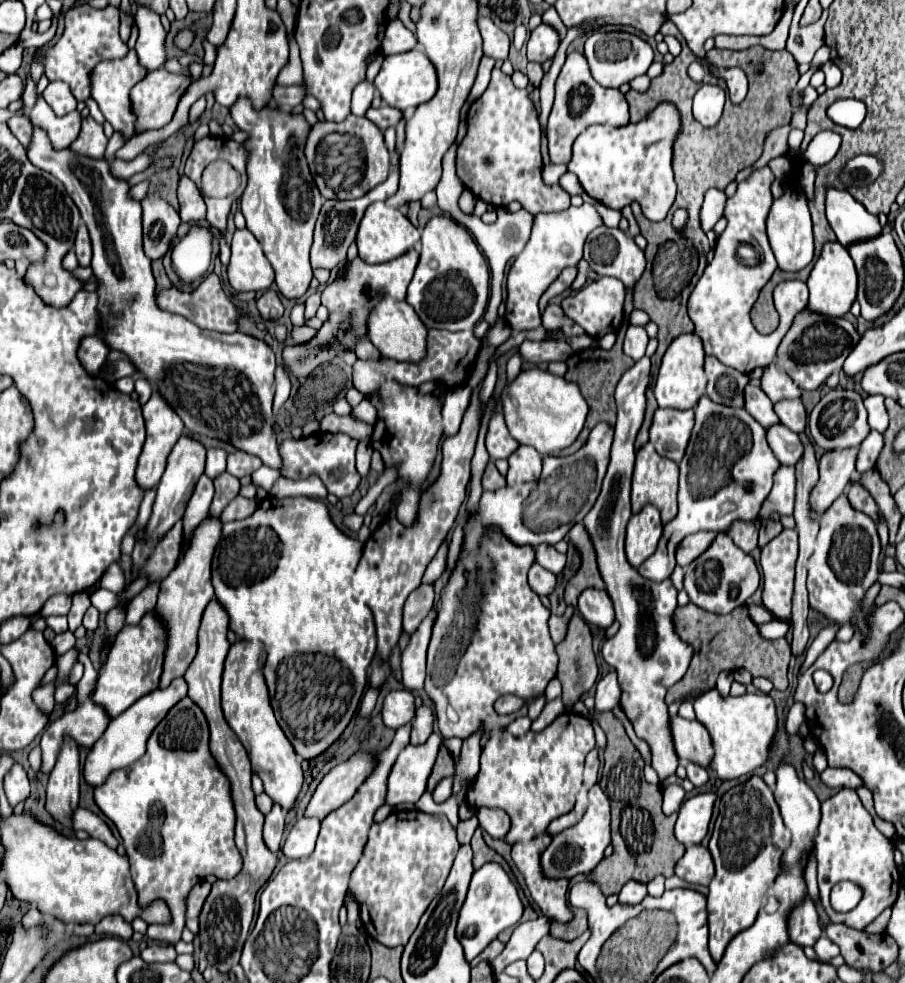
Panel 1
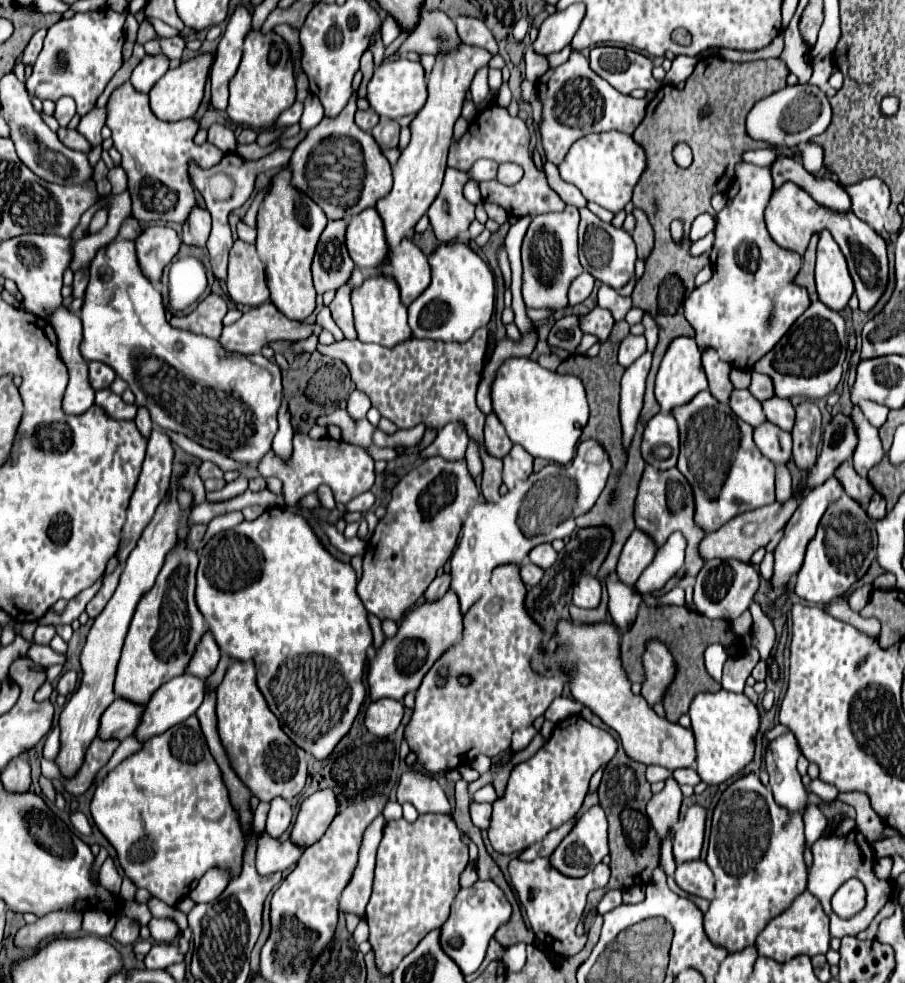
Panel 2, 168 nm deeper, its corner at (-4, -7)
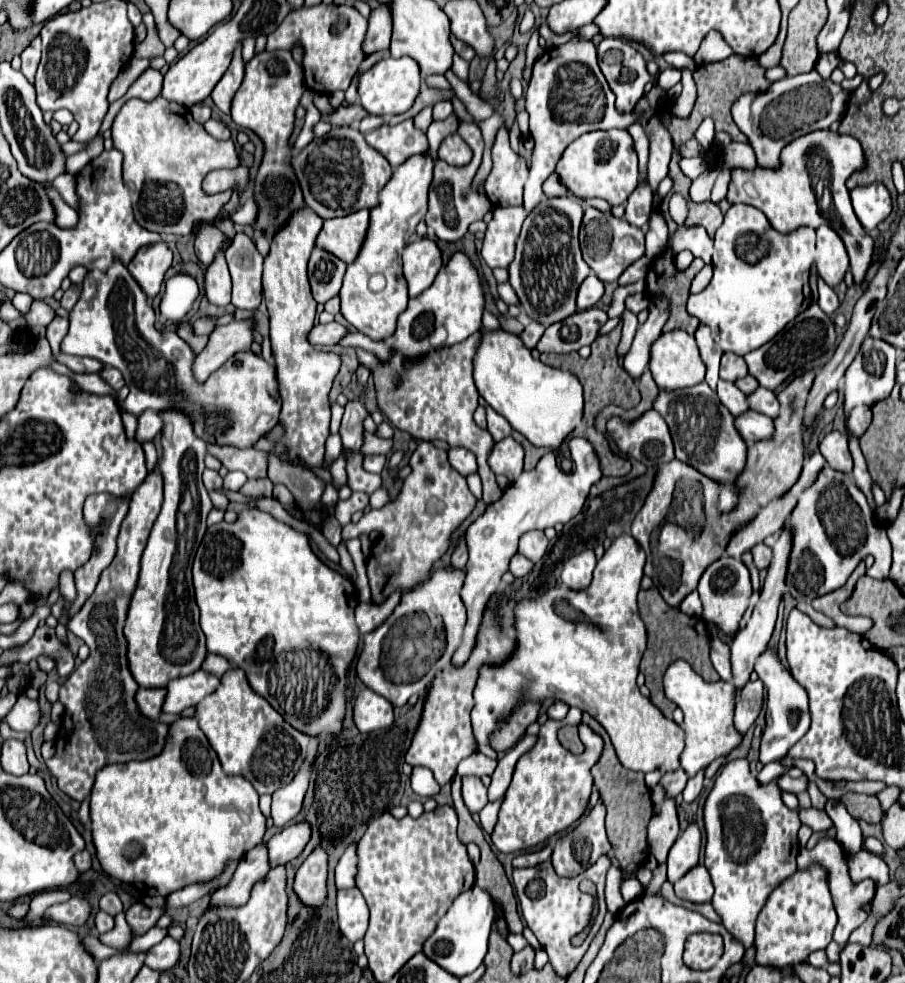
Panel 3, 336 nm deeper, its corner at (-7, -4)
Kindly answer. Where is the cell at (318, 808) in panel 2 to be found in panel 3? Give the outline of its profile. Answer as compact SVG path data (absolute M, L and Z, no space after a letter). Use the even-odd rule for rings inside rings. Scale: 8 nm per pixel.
M307 819L285 827L279 835L273 835L267 843L271 867L285 865L295 857L299 857L309 841L311 841L311 825Z

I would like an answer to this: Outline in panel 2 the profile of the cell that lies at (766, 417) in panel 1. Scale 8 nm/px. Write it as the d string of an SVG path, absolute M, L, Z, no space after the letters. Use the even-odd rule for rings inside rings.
M734 390L730 394L732 412L746 424L756 426L764 422L764 412L760 412L760 402L748 390Z

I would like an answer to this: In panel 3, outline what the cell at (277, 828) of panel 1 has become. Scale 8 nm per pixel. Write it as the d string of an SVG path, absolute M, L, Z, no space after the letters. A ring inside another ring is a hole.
M305 769L305 771L299 771L289 785L273 793L271 817L277 827L285 827L301 811L307 785L309 785L309 771Z

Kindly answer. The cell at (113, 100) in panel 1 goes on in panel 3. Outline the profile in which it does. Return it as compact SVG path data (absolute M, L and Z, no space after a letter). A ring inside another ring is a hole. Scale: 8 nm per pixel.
M157 97L155 101L139 101L129 99L123 103L121 111L117 113L113 121L113 143L115 147L125 155L123 159L123 181L125 187L131 193L133 199L133 211L135 219L141 227L155 231L155 233L175 233L175 235L189 235L195 221L213 221L223 205L229 201L231 191L207 195L201 187L201 181L205 175L213 169L233 169L239 165L235 143L219 141L211 137L203 125L199 125L187 107L179 107L175 103L165 101L163 97Z

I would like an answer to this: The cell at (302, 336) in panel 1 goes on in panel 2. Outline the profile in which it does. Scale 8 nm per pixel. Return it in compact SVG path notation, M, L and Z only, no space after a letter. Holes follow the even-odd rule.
M478 328L478 332L462 344L460 342L434 342L434 340L410 338L410 340L404 340L402 344L396 344L390 350L384 346L376 346L376 344L364 344L360 340L342 340L342 342L334 342L330 346L318 346L318 350L322 354L328 354L332 358L342 360L348 366L348 370L352 372L352 382L356 384L356 388L366 392L368 398L372 400L372 406L380 412L380 416L388 418L398 428L414 428L414 426L424 422L426 428L440 430L448 422L462 422L466 426L468 438L474 440L480 448L480 458L484 464L482 476L486 478L486 484L482 484L482 494L484 494L486 502L498 502L500 500L498 488L502 484L502 464L500 464L500 458L490 456L484 448L482 428L484 428L486 416L476 406L476 388L478 388L480 372L484 366L486 346L488 346L488 328Z

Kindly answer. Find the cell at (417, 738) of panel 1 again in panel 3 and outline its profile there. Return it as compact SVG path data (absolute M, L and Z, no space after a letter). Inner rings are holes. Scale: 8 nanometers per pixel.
M413 767L411 773L411 787L421 797L435 797L439 793L439 783L435 781L433 773L427 767Z

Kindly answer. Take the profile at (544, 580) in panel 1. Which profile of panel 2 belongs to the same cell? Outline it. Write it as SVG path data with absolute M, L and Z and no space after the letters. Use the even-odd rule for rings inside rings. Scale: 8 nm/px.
M522 562L520 564L520 578L526 586L532 586L532 584L538 584L540 582L540 576L542 576L542 568L536 568L534 564L530 562Z

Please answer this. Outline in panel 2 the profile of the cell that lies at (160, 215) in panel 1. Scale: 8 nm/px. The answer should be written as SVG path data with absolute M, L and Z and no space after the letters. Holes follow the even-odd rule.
M150 226L136 238L138 266L152 284L160 282L164 266L178 254L180 238L170 226Z

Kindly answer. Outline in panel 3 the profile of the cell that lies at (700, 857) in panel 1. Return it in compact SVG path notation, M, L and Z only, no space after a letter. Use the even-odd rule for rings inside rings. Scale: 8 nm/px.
M695 865L675 883L677 897L693 903L705 903L713 897L713 883L705 865Z

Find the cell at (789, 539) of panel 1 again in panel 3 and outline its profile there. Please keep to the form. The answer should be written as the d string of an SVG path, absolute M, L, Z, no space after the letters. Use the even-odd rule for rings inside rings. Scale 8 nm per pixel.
M759 543L759 545L755 545L755 549L751 549L751 553L753 553L755 565L757 565L759 571L763 571L763 569L769 567L769 561L771 561L771 549L769 549L767 545Z

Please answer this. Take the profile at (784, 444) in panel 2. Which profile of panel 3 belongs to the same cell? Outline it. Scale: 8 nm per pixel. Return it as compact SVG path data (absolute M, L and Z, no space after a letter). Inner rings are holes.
M747 411L741 417L735 419L737 431L741 433L741 437L747 441L747 445L753 445L755 441L769 441L769 437L773 437L773 419L755 411Z

